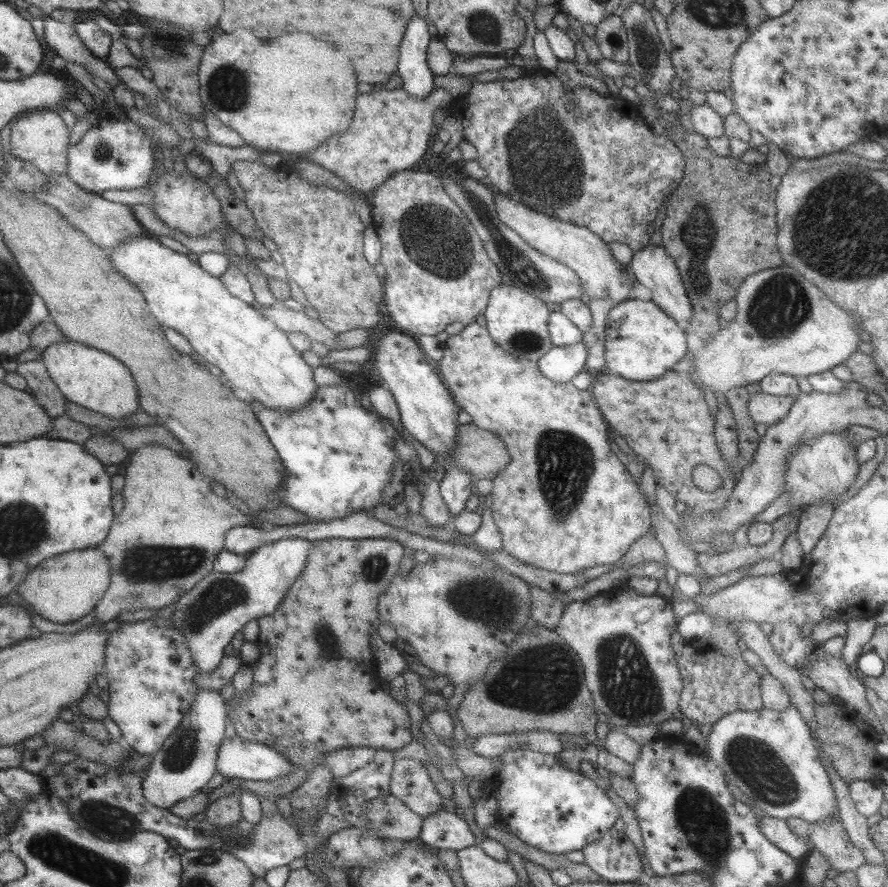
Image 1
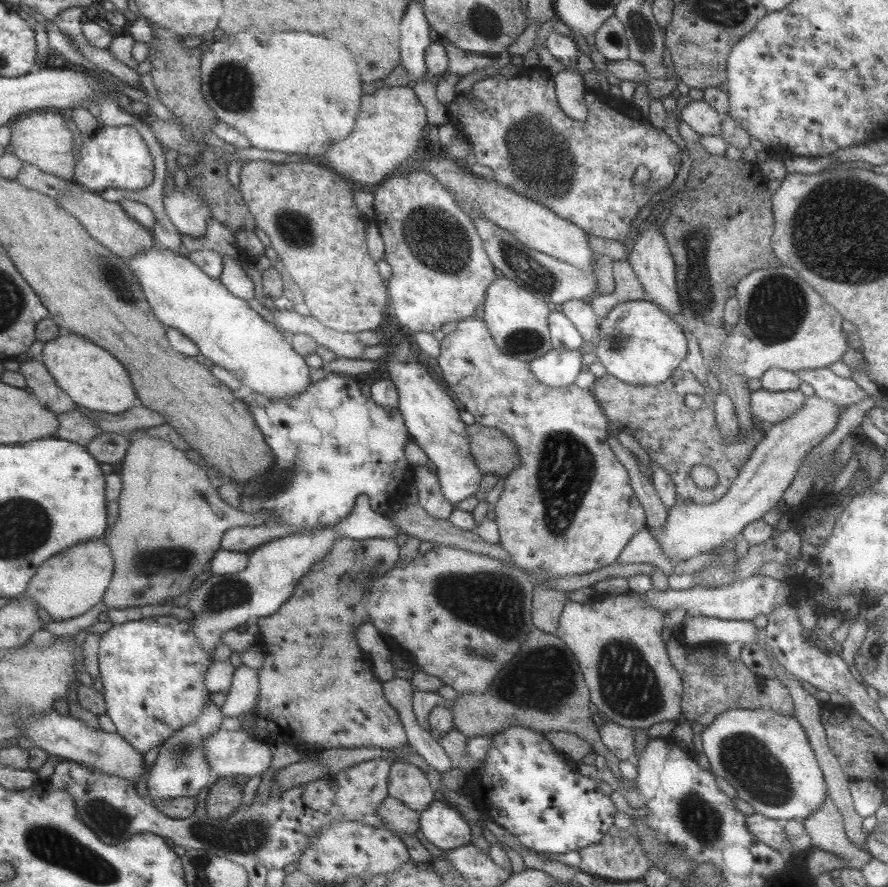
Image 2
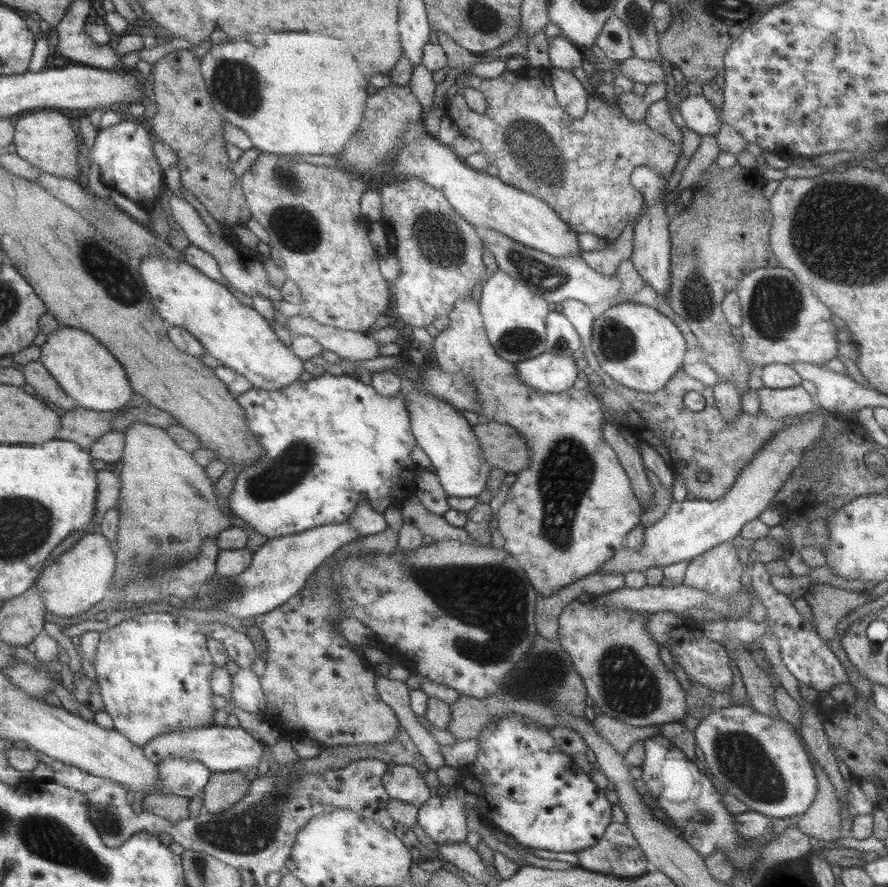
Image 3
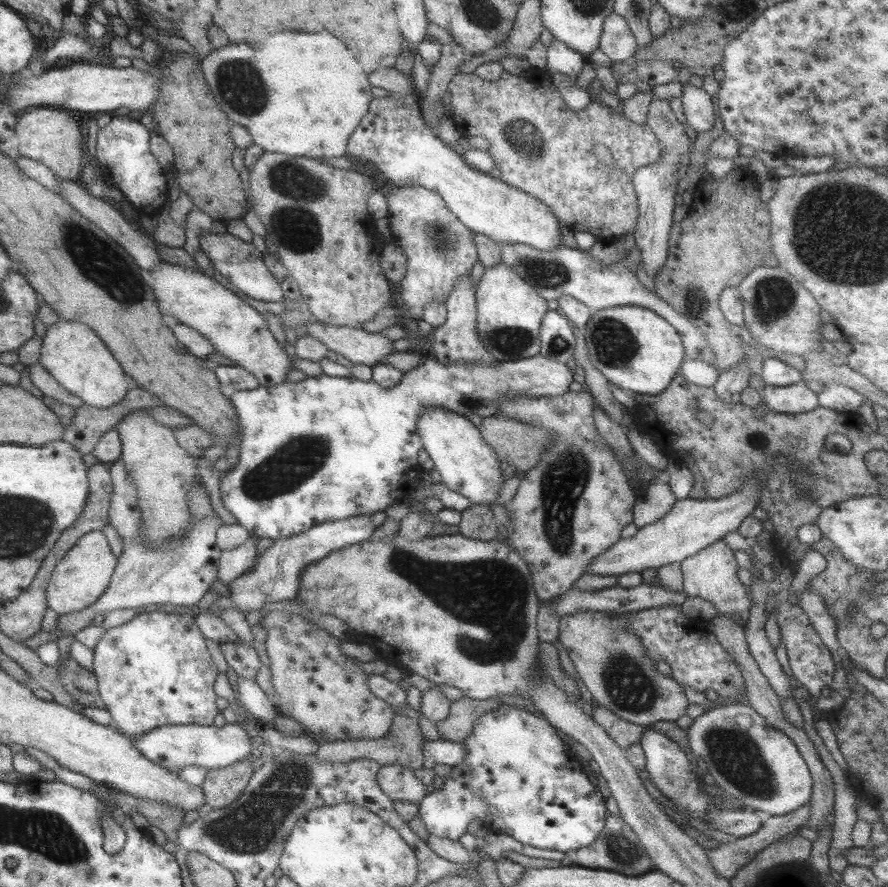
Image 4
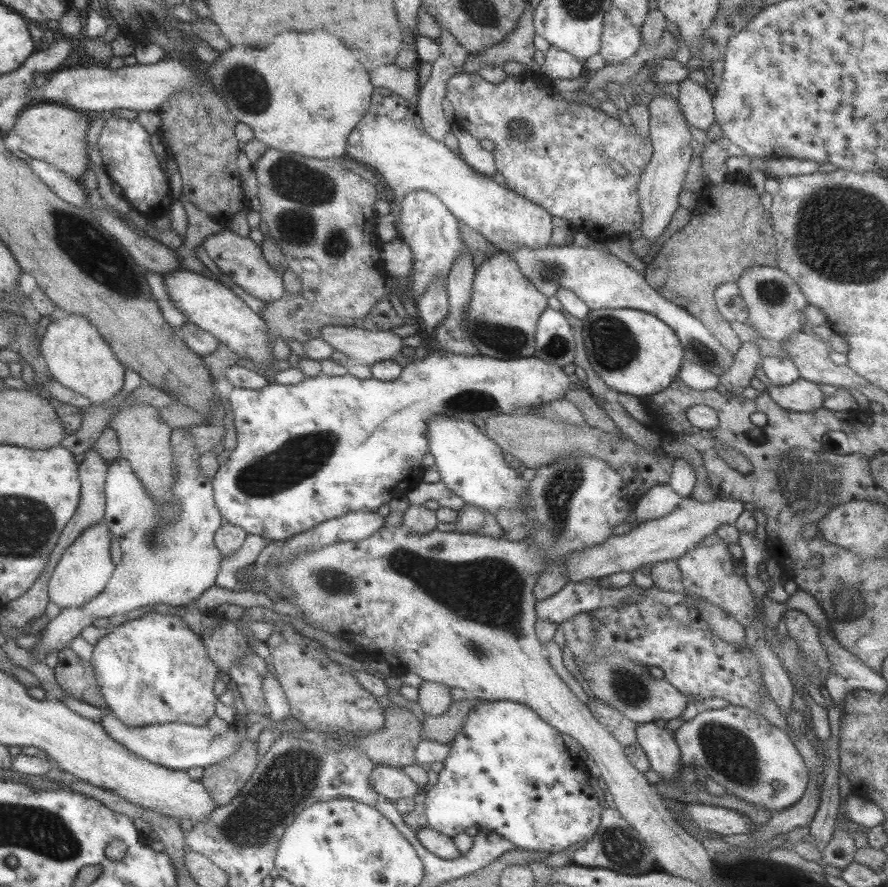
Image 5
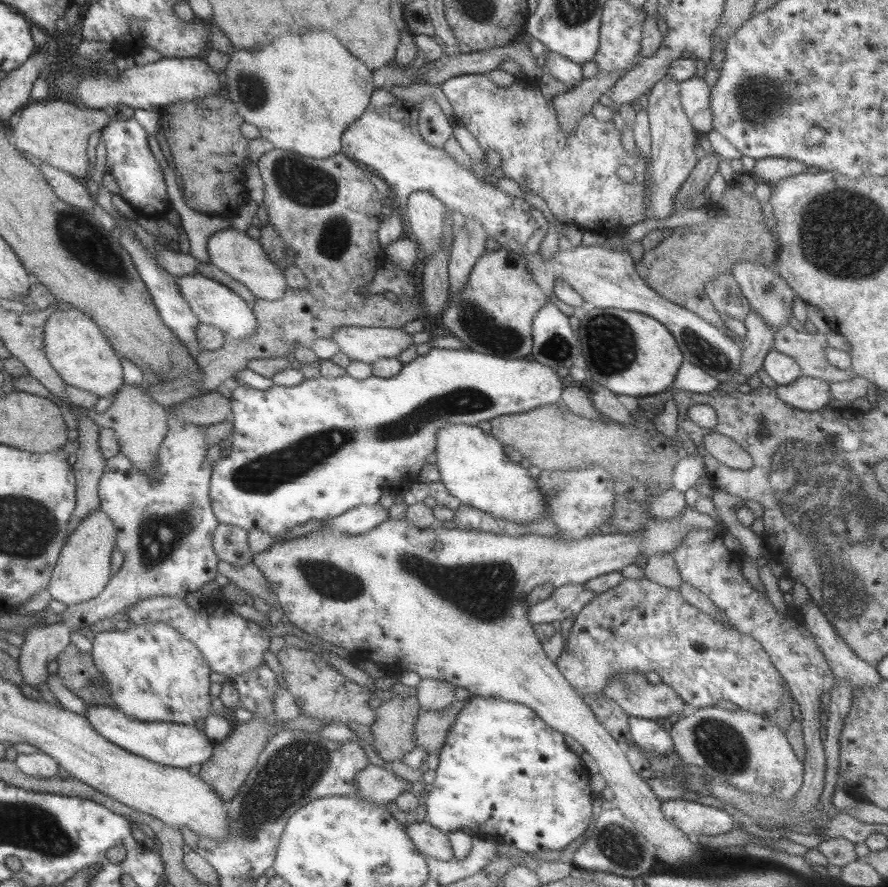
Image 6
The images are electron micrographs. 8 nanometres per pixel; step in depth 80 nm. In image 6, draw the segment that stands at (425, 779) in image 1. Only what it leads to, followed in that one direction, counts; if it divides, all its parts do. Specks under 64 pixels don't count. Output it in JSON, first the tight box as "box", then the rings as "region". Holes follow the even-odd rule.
{"box":[355,764,410,804],"region":[[[367,764],[355,778],[355,789],[359,797],[375,804],[387,804],[401,792],[410,790],[409,782],[397,777],[391,769]]]}

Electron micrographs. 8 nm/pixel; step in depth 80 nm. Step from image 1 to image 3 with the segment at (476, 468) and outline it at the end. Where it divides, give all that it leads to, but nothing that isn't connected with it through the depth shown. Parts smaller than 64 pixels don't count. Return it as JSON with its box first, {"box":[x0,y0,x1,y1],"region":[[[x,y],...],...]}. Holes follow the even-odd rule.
{"box":[472,421,530,474],"region":[[[484,421],[478,422],[472,429],[491,468],[501,469],[506,474],[527,468],[530,450],[526,440],[512,426]]]}

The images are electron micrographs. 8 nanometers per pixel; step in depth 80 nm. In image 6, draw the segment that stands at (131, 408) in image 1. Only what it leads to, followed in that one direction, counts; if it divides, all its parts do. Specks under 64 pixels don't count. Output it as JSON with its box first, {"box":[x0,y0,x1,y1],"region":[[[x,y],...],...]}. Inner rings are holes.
{"box":[43,308,123,397],"region":[[[73,308],[54,310],[44,322],[43,334],[45,356],[66,386],[92,392],[98,397],[111,397],[123,386],[119,357],[87,314]]]}

